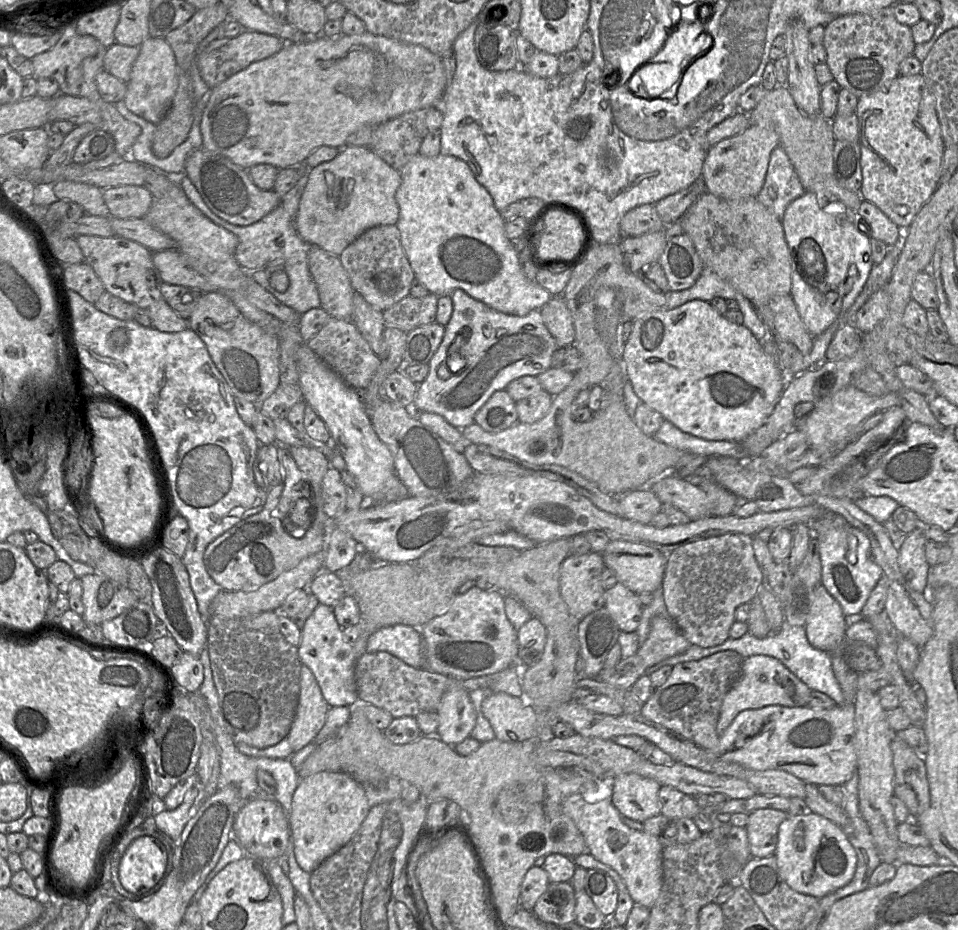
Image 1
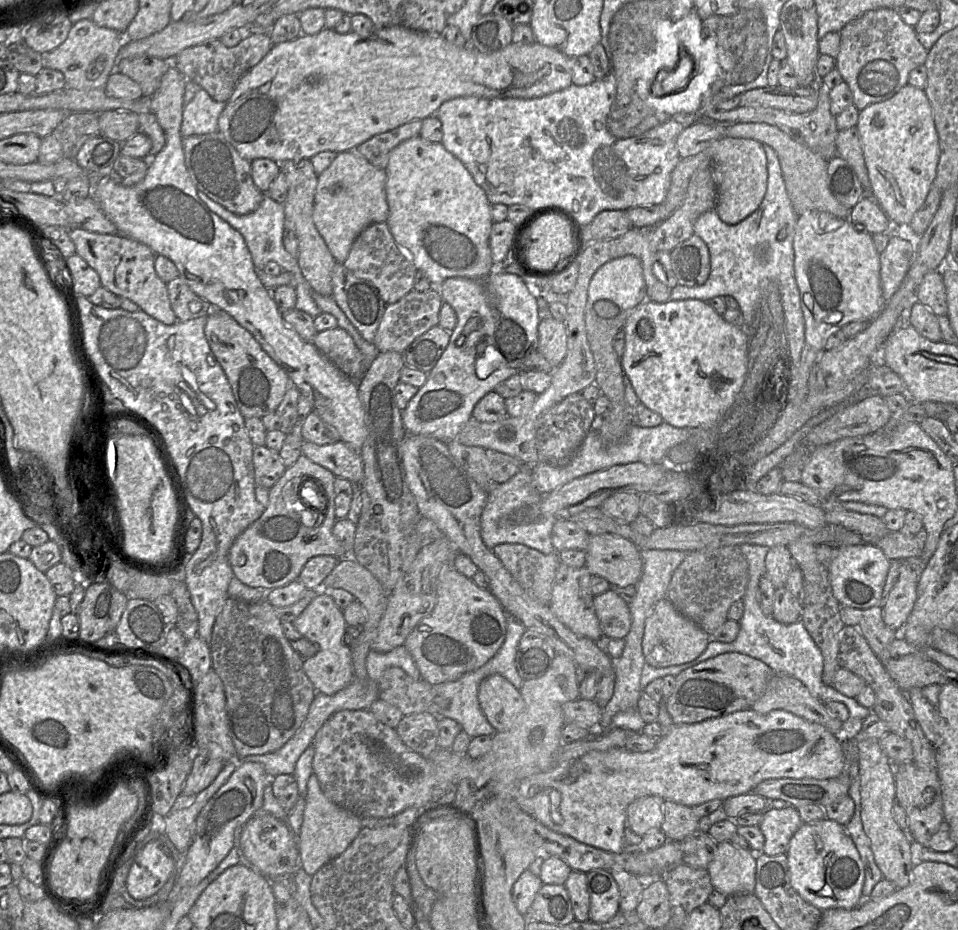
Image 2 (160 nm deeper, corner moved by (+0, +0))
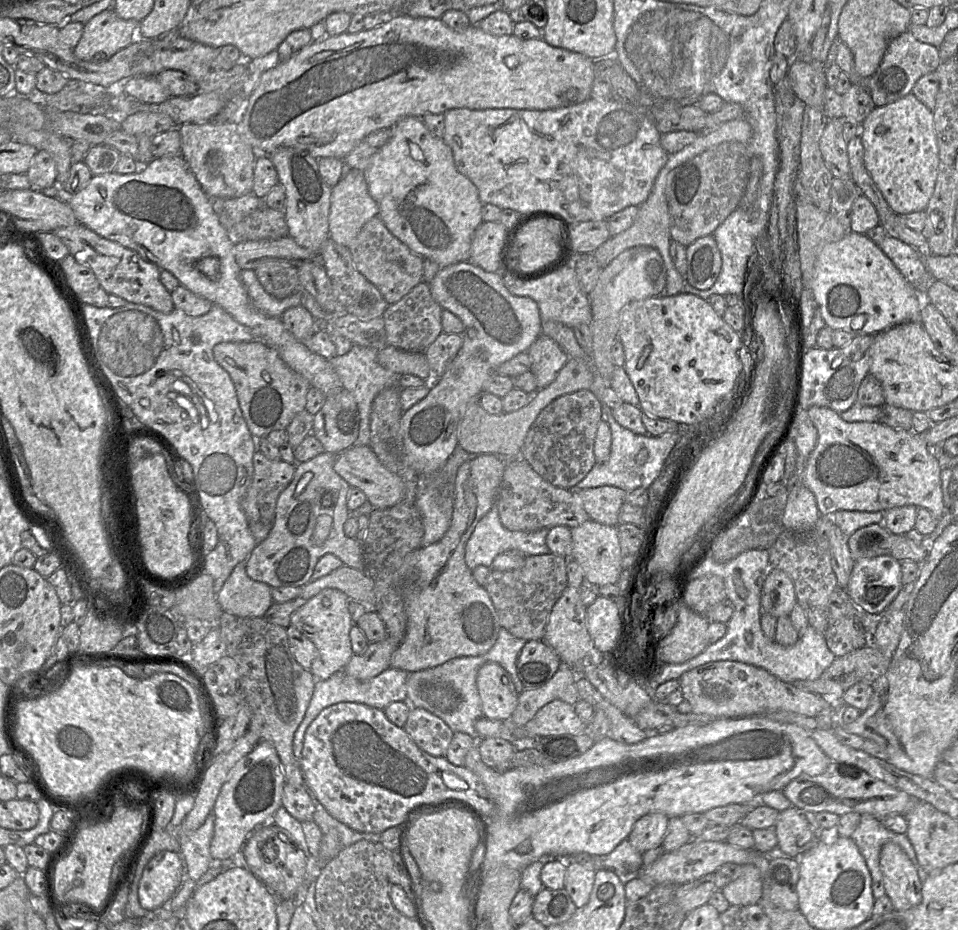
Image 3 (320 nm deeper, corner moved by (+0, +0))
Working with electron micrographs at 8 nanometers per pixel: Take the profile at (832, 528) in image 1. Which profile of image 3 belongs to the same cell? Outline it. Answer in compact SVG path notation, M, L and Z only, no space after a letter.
M890 554L855 560L846 592L869 614L881 614L903 584L901 562Z

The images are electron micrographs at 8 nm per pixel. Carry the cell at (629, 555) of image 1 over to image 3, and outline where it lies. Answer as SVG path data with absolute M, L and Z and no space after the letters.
M589 519L572 528L573 550L571 558L581 566L586 583L597 586L615 584L622 572L619 534L616 526L608 526Z

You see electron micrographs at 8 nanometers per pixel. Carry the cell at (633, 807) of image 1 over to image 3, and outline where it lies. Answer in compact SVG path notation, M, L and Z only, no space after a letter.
M649 813L642 816L633 826L628 839L640 853L662 845L668 831L669 817L662 813Z

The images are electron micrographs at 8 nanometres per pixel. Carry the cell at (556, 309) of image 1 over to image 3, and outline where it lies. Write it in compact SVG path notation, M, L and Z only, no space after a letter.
M540 334L527 352L531 359L530 371L536 378L538 389L548 386L569 360L566 352L544 334Z

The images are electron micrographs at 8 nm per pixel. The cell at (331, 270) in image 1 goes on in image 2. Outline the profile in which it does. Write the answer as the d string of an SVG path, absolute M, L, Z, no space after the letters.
M307 158L289 160L280 164L289 187L288 196L284 202L285 221L294 227L298 238L298 262L301 272L313 291L323 296L332 296L332 270L337 262L313 221L318 174L314 171L311 160Z

